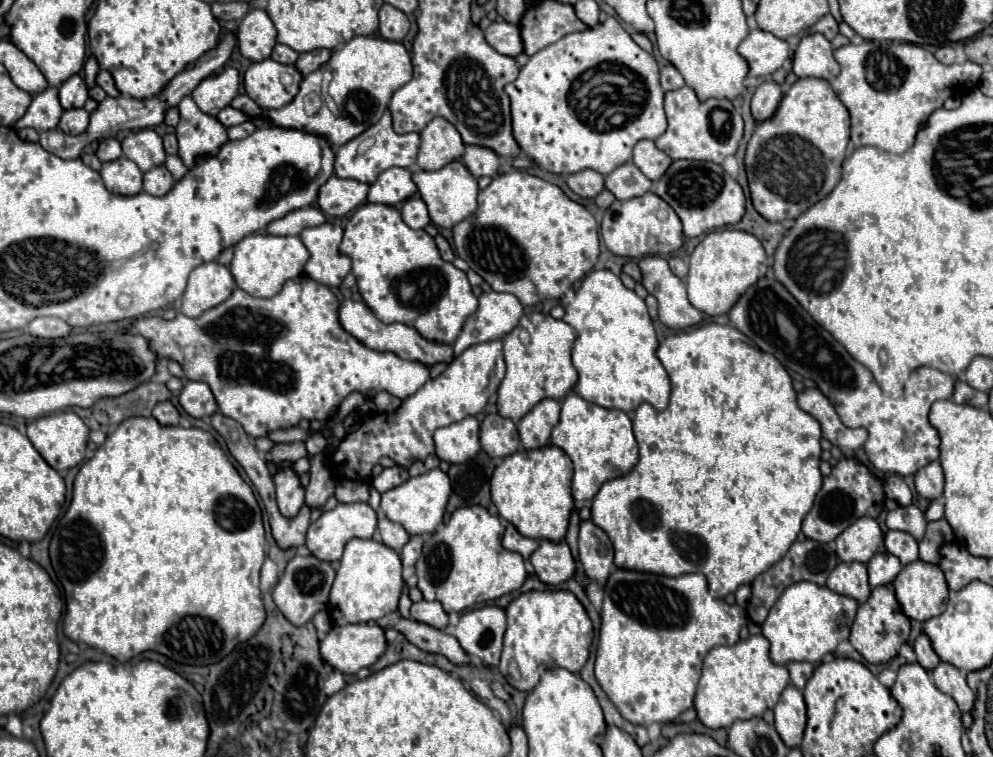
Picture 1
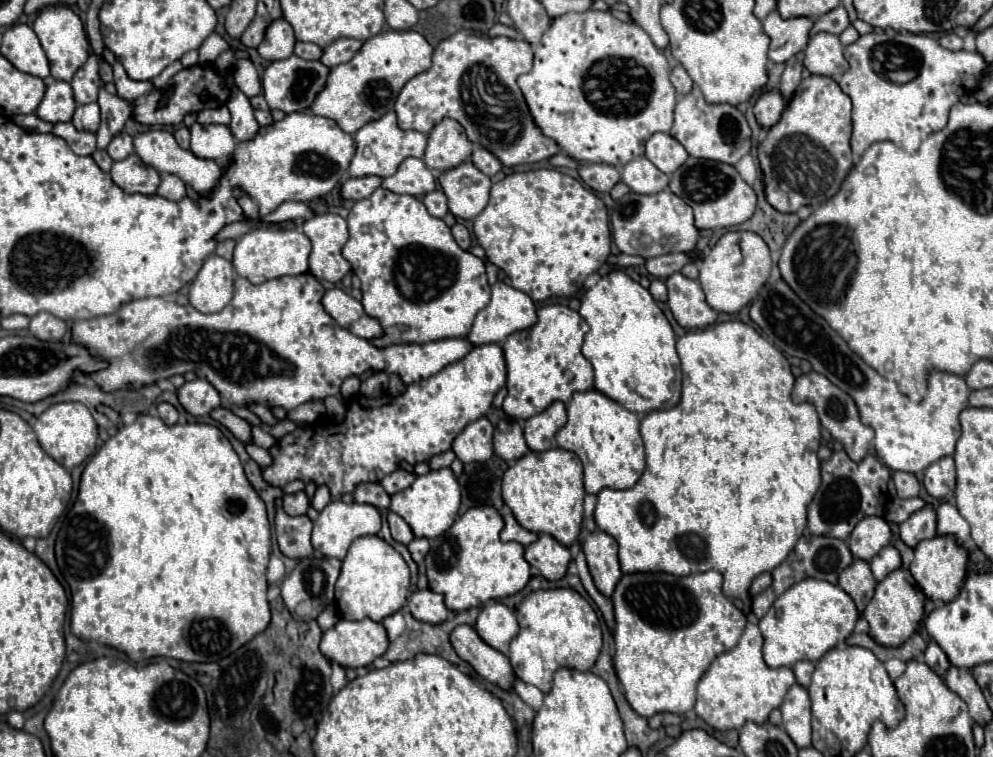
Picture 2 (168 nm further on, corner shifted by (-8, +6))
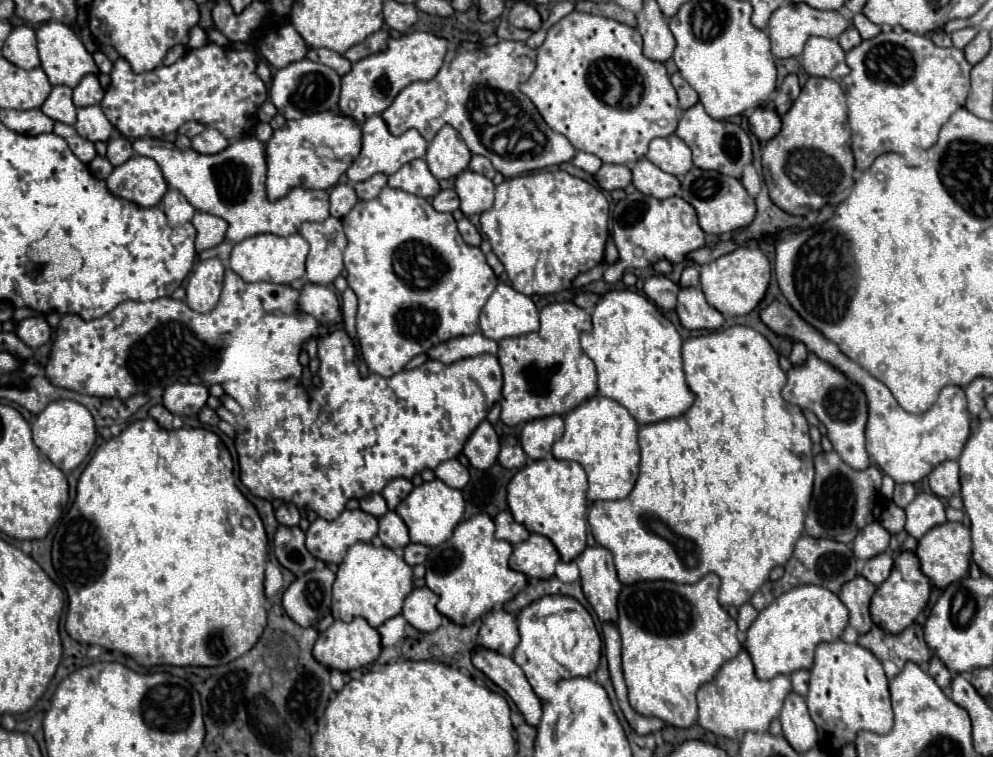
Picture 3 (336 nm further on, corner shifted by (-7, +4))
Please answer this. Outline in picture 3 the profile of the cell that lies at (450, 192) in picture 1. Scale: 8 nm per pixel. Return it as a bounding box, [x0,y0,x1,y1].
[455,170,493,216]

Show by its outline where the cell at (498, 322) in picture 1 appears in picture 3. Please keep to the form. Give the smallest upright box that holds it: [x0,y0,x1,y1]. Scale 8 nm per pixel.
[479,282,539,342]

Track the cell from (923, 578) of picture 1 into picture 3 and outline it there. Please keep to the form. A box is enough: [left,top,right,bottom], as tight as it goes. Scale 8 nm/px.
[915,522,971,588]

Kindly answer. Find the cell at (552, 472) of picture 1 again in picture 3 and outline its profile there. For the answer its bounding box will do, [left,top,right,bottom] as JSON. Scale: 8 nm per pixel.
[507,460,587,562]

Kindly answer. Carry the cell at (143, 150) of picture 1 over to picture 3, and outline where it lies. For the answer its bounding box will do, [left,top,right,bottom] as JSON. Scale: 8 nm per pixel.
[133,138,329,242]

